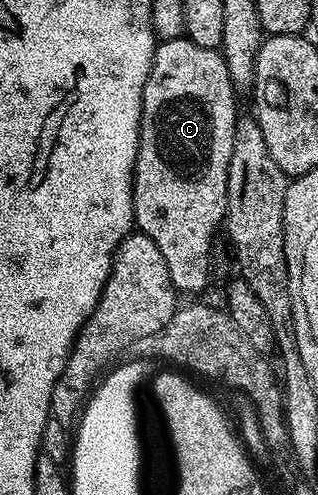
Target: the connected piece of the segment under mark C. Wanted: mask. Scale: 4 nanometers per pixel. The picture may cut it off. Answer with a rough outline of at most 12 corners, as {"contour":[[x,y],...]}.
{"contour":[[159,41],[143,88],[138,232],[176,290],[211,281],[235,84]]}

